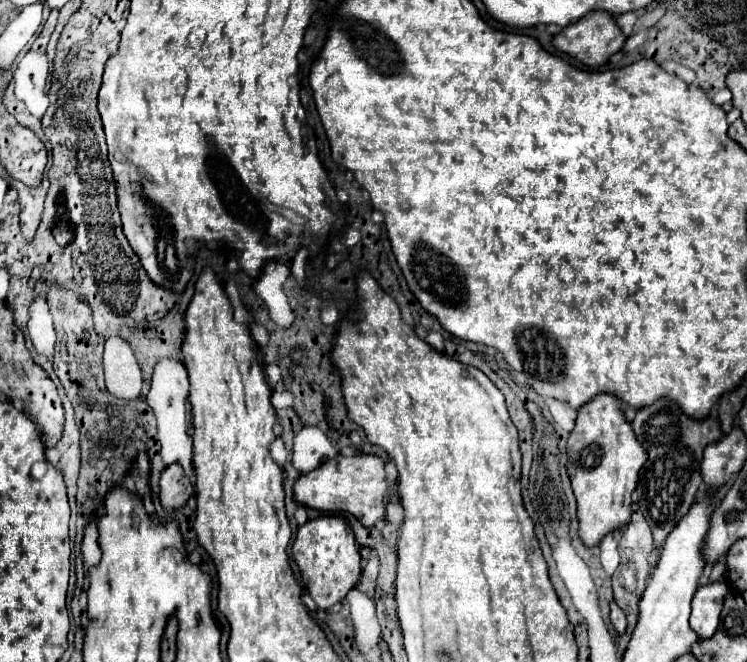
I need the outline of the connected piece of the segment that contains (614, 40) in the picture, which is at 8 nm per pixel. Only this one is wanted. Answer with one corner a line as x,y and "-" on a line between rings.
594,11
594,13
584,15
578,23
572,23
572,25
564,27
554,37
556,49
560,49
560,51
564,51
564,53
568,53
572,57
576,57
578,61
582,61
588,67
606,65
614,53
622,51
624,43
626,43
626,35
616,25
616,19
610,13
602,13
602,11

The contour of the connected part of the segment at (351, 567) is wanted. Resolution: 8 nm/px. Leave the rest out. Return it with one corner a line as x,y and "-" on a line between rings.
324,515
310,519
296,533
292,545
294,561
300,569
302,583
312,595
318,609
330,609
332,605
344,601
348,591
358,583
360,577
360,551
348,523
338,515

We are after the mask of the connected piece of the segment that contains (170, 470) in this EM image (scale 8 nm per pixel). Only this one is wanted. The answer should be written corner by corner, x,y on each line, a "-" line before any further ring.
172,463
162,471
160,477
160,503
166,509
182,507
194,493
192,481
186,477
180,463

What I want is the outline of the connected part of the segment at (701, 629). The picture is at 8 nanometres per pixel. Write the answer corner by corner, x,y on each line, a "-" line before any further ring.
726,579
698,587
692,599
692,615
690,615
690,627
698,633
698,637
708,639
714,635
728,593
730,593
730,583

